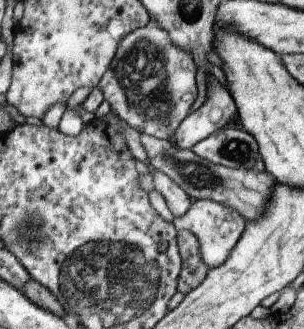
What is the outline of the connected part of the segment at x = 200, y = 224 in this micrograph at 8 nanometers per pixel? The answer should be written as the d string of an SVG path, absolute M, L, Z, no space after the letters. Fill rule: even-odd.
M197 199L192 201L189 210L182 217L174 218L172 223L178 231L187 229L189 232L194 232L200 246L202 260L209 269L212 269L225 262L229 252L242 235L247 222L244 216L234 208L214 200Z

